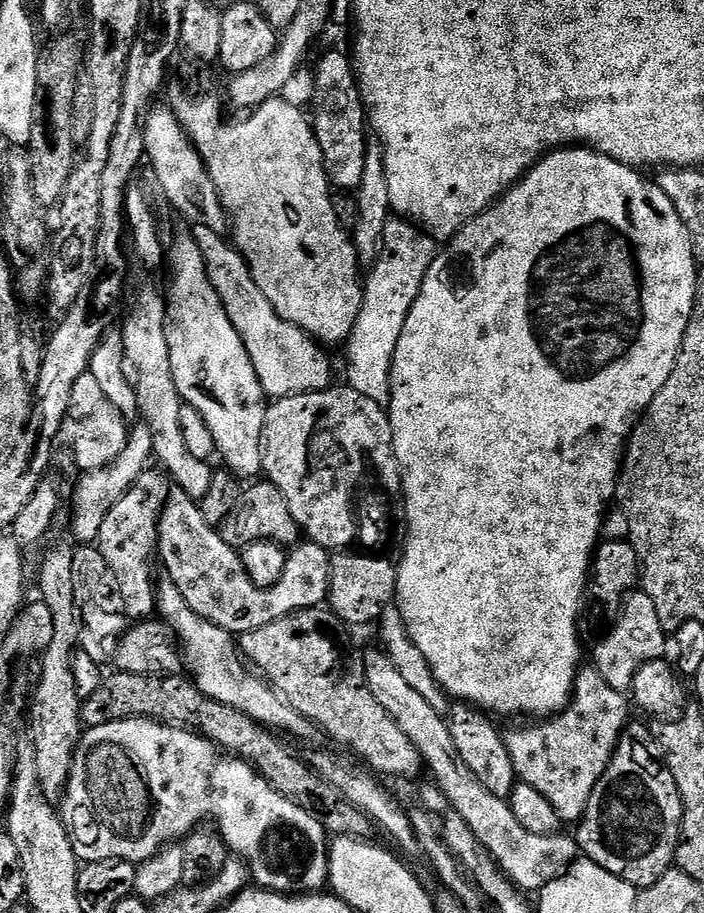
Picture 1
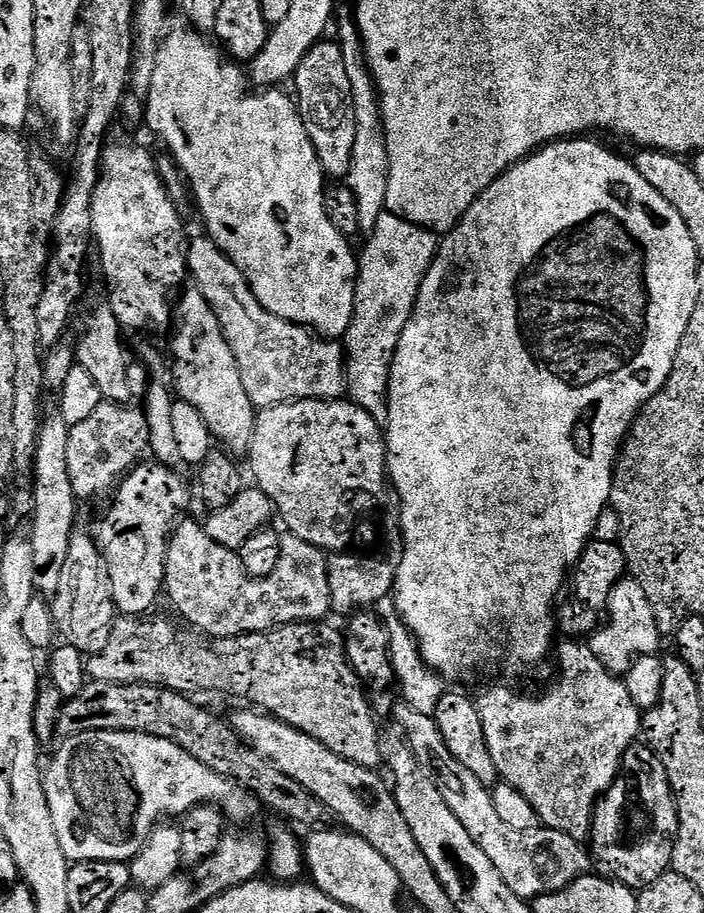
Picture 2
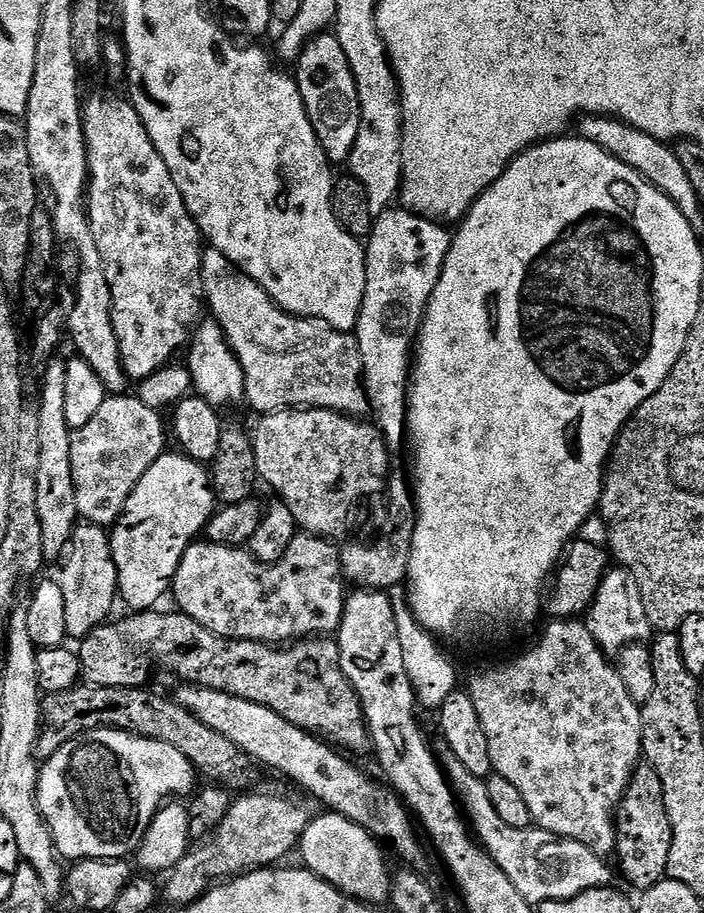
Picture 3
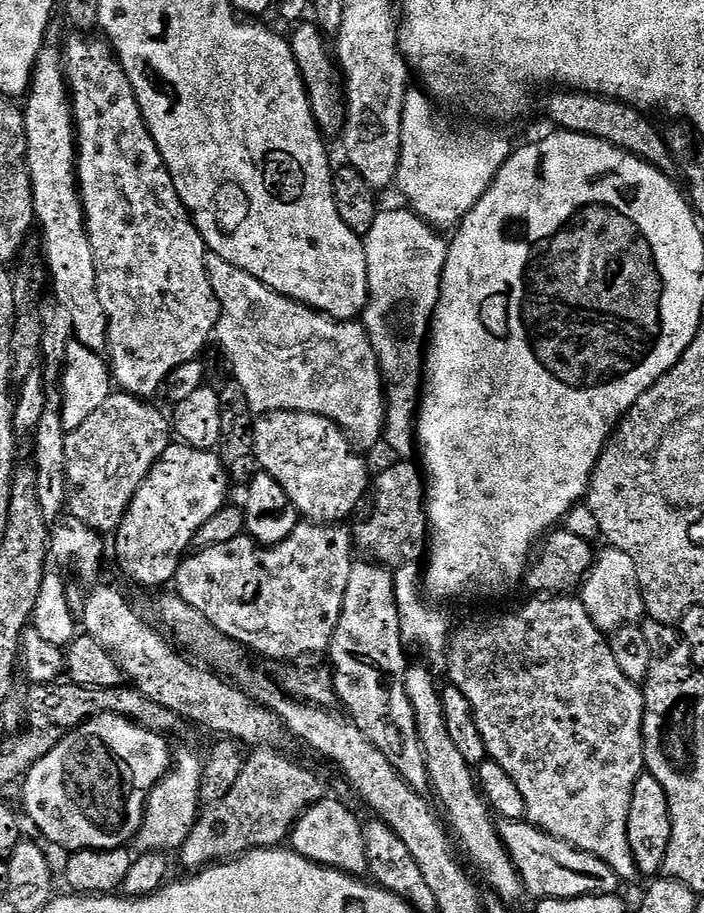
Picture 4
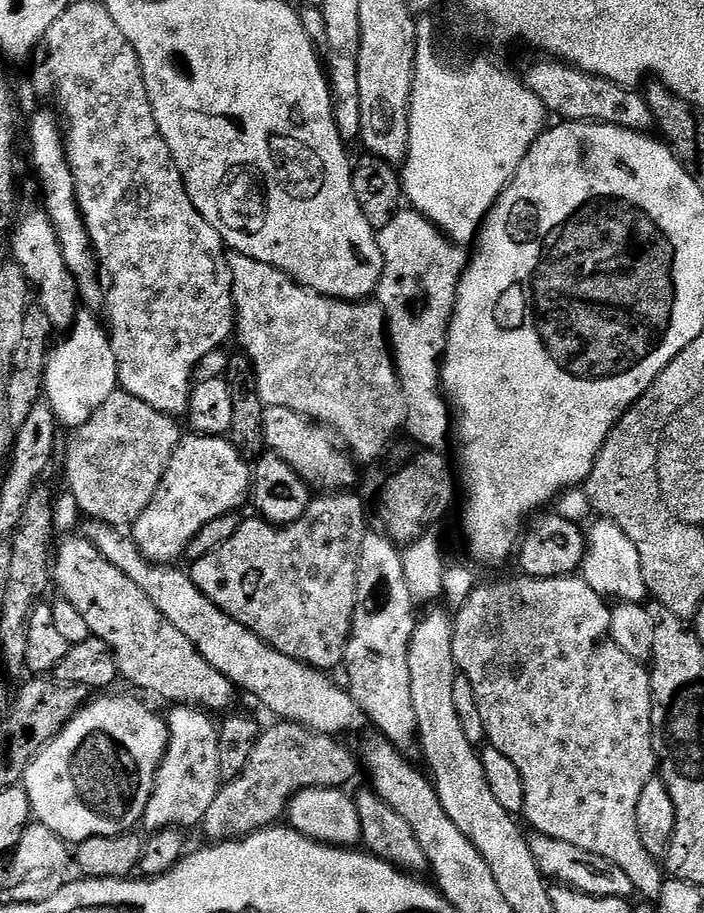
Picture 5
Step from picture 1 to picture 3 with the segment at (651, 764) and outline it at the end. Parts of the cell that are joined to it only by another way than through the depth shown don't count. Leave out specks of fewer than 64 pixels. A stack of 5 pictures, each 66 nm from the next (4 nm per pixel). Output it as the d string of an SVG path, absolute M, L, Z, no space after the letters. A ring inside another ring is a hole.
M647 762L636 765L632 772L632 781L620 806L616 809L616 843L614 856L620 859L620 872L637 890L653 888L668 874L670 842L672 841L672 823L664 805L662 778Z

